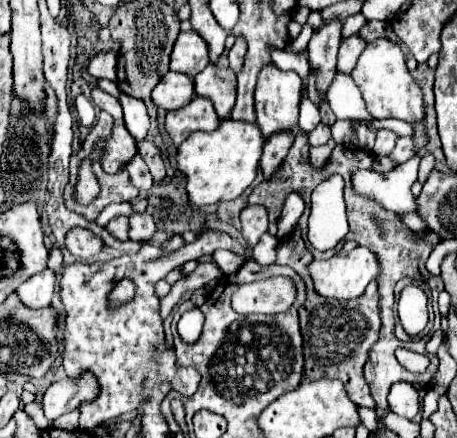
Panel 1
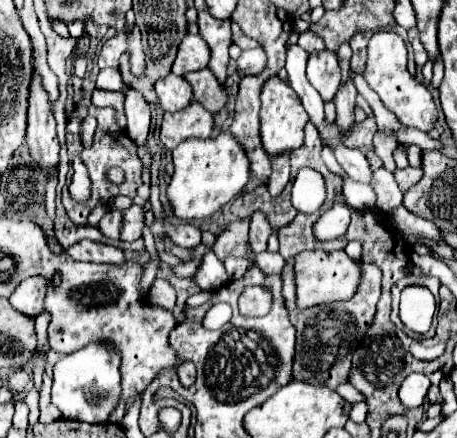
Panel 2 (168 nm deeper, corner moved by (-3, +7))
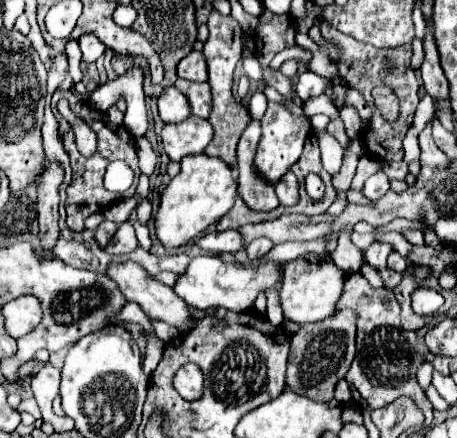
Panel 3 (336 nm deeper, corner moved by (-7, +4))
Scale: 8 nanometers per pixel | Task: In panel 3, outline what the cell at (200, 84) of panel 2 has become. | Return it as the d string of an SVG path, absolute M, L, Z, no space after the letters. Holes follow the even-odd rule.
M178 79L174 85L188 97L192 113L196 117L208 117L210 115L210 111L212 111L212 89L208 83Z

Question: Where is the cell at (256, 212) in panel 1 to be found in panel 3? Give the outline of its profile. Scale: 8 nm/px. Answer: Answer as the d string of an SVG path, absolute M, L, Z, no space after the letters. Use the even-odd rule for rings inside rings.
M260 237L260 239L254 239L248 247L246 247L246 255L248 259L260 259L262 255L266 255L270 249L274 247L274 243L266 237Z

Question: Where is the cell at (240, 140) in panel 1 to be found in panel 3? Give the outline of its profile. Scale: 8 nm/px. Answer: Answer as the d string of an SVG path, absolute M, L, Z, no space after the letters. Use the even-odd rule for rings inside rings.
M186 155L182 159L182 171L168 183L160 197L160 207L156 211L156 235L164 247L180 247L194 239L210 225L214 225L222 215L226 215L238 195L236 171L224 163L220 157Z

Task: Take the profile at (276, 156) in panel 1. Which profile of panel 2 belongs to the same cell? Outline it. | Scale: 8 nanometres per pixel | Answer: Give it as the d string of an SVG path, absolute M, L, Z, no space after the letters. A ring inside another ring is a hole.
M288 154L272 158L272 176L268 182L268 192L272 196L278 196L286 188L288 182L290 182L290 158L288 158Z

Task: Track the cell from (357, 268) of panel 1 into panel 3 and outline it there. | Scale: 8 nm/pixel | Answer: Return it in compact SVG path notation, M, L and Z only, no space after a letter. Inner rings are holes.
M306 253L294 261L288 261L284 283L280 289L280 301L282 301L284 315L298 325L320 321L320 319L334 315L342 289L344 289L344 279L346 279L344 271L332 261L330 255Z

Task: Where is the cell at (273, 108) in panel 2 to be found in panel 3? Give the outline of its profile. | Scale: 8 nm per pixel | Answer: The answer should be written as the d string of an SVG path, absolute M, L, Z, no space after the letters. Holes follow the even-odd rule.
M270 103L270 107L262 117L262 139L258 143L258 153L256 153L256 167L260 167L260 173L268 177L270 183L278 183L278 179L302 155L302 147L308 135L310 135L310 121L306 117L294 115L278 103Z

